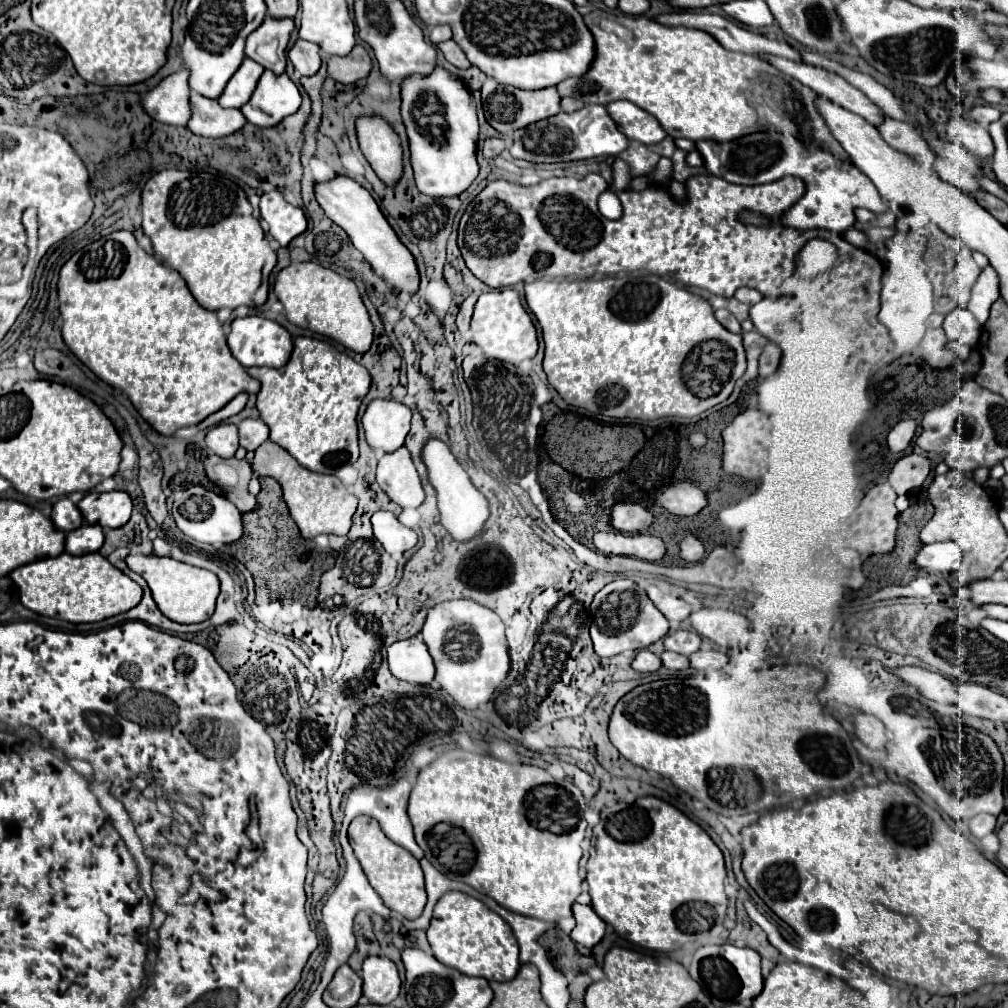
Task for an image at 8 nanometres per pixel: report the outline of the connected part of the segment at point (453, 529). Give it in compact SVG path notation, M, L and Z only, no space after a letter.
M428 438L426 444L424 444L424 448L422 448L422 462L428 468L428 480L430 480L430 484L436 490L442 526L450 532L450 536L456 542L470 542L470 540L480 538L482 530L484 530L484 524L486 524L486 520L490 516L488 500L470 482L470 476L456 462L456 458L450 452L450 448L442 440L438 440L438 438Z

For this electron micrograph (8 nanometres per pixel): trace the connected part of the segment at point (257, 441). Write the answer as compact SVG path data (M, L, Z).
M246 418L238 424L238 434L240 434L240 446L254 452L262 442L268 440L268 426L262 420Z

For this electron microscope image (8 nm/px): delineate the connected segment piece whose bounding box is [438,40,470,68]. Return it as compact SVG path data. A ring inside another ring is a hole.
M454 40L440 42L440 44L438 44L438 50L444 54L444 58L446 58L452 66L456 66L456 68L468 68L468 66L470 66L468 58L462 54L460 46L458 46Z

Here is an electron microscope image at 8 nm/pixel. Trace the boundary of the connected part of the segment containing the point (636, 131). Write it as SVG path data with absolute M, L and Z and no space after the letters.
M616 100L610 102L606 108L614 118L618 130L630 140L638 140L646 146L654 146L666 138L666 132L656 122L656 118L652 114L646 114L642 108L634 106L632 102Z

